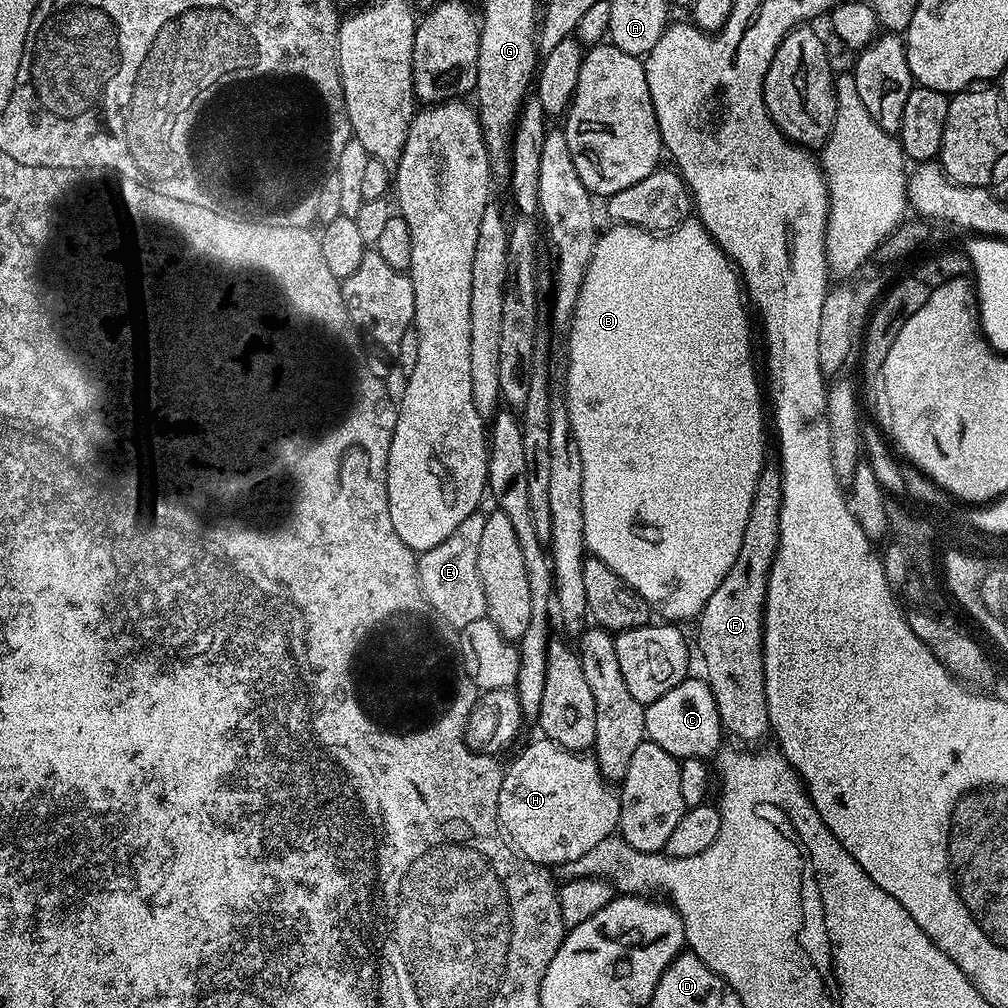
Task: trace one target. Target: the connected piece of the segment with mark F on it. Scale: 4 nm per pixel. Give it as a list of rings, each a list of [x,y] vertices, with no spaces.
[[[765,466],[760,471],[754,502],[750,502],[750,518],[734,566],[726,570],[726,578],[718,590],[710,594],[710,602],[699,614],[696,644],[704,659],[706,681],[712,688],[723,731],[744,746],[769,735],[766,686],[764,685],[764,603],[768,579],[780,541],[782,514],[782,473],[779,467]]]

